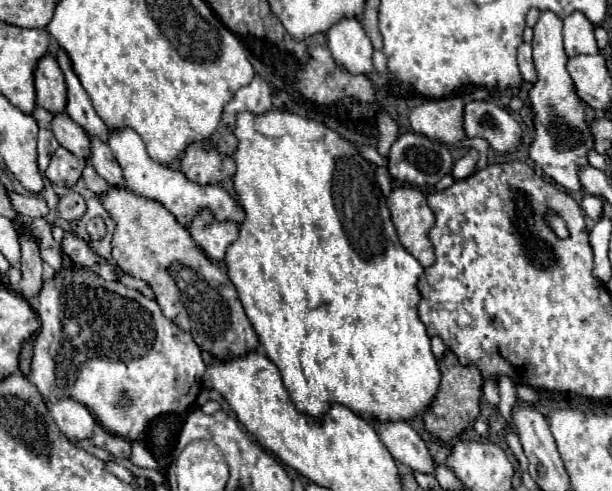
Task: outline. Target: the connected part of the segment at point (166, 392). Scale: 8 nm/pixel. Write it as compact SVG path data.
M84 267L60 269L52 279L44 281L44 287L40 291L40 297L38 297L38 319L40 319L42 327L40 327L38 335L34 337L34 359L32 359L32 373L30 373L28 381L38 387L38 391L42 393L44 399L50 399L50 401L76 399L78 403L86 405L88 409L92 409L90 413L98 419L98 423L114 435L120 435L120 437L130 439L130 441L138 441L142 437L146 425L154 417L164 415L164 413L176 413L176 411L184 413L196 401L196 397L202 389L202 377L204 377L204 371L206 371L206 363L202 359L202 353L200 353L198 345L192 341L190 333L182 331L178 325L174 325L170 319L166 319L156 301L146 299L142 293L138 293L134 289L128 289L118 281L104 281L102 277L90 273Z

